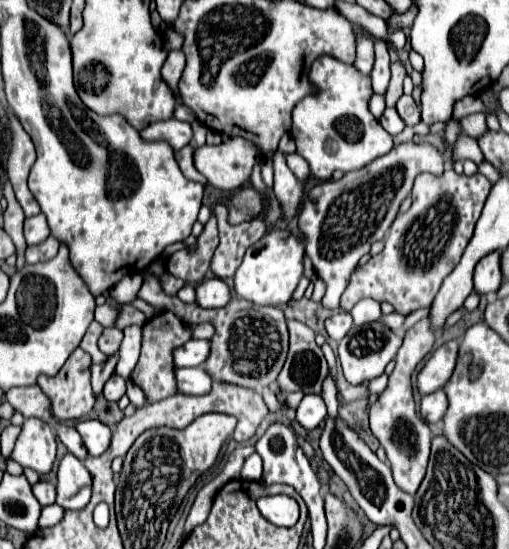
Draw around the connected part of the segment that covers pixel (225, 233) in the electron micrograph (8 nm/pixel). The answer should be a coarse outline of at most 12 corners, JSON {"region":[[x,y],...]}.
{"region":[[218,204],[220,244],[210,270],[216,278],[234,276],[246,248],[266,234],[262,218],[230,226]]}

